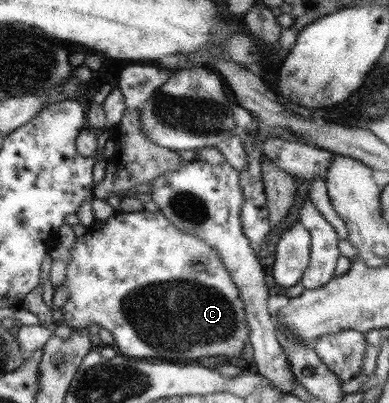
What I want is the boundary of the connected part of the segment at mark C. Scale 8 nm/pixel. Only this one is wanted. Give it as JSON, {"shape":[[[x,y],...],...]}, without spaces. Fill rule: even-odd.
{"shape":[[[143,209],[140,213],[124,213],[115,211],[112,217],[108,217],[106,221],[98,221],[98,225],[94,229],[87,229],[86,233],[76,239],[74,246],[70,249],[70,261],[66,267],[66,280],[54,287],[55,291],[66,289],[68,293],[68,302],[60,308],[64,314],[63,322],[71,329],[83,329],[98,324],[101,328],[112,332],[114,338],[113,347],[120,355],[130,357],[154,357],[160,361],[186,361],[186,359],[198,359],[198,357],[217,357],[221,359],[238,358],[239,356],[249,355],[249,337],[251,328],[247,323],[247,314],[245,313],[244,301],[241,299],[240,291],[237,284],[234,283],[230,272],[226,270],[220,254],[206,244],[204,240],[200,240],[194,234],[182,232],[170,223],[162,212],[150,212]]]}

